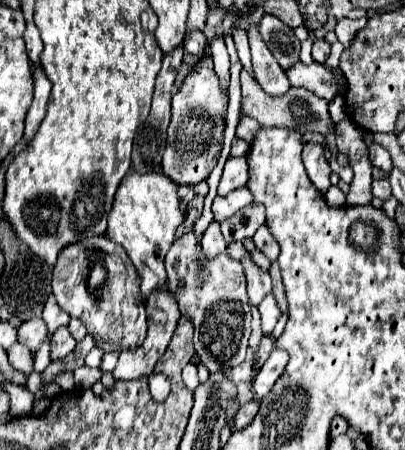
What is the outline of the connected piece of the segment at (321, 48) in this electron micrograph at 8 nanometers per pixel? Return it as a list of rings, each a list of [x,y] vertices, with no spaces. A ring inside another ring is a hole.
[[[316,40],[312,46],[312,58],[314,62],[324,64],[326,62],[326,54],[330,54],[330,44],[326,40]]]

